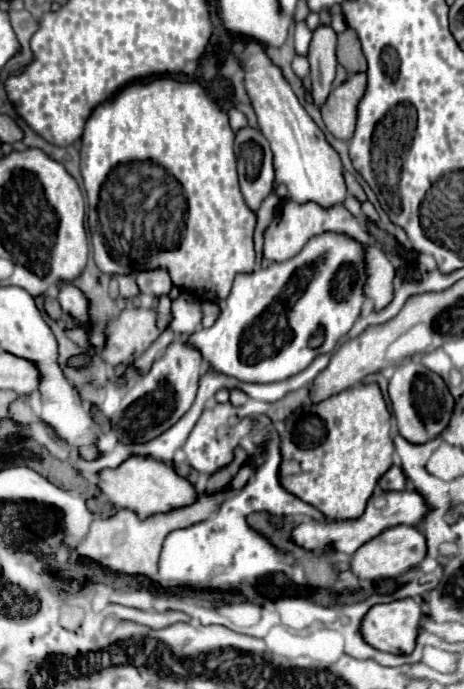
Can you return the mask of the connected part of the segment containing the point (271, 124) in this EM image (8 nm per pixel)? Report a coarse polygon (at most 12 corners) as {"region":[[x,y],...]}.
{"region":[[258,42],[232,54],[276,182],[296,202],[342,204],[338,152]]}

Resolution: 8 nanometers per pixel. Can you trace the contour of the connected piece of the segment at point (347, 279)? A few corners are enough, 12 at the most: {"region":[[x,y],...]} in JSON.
{"region":[[336,232],[238,274],[192,334],[216,372],[278,382],[362,312],[366,254]]}

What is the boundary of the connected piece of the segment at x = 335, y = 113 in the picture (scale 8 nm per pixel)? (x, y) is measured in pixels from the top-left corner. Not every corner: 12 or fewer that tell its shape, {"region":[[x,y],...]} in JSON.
{"region":[[350,74],[322,106],[330,134],[350,140],[366,74]]}

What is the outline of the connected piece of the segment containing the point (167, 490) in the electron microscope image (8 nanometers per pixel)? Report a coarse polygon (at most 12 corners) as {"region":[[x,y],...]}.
{"region":[[156,458],[98,472],[98,488],[140,518],[188,506],[196,488]]}

